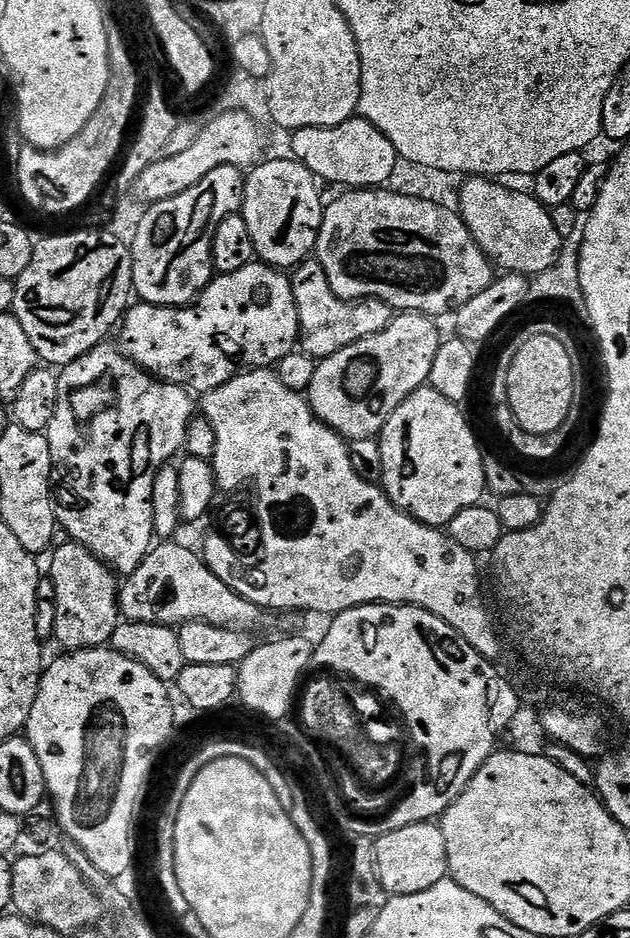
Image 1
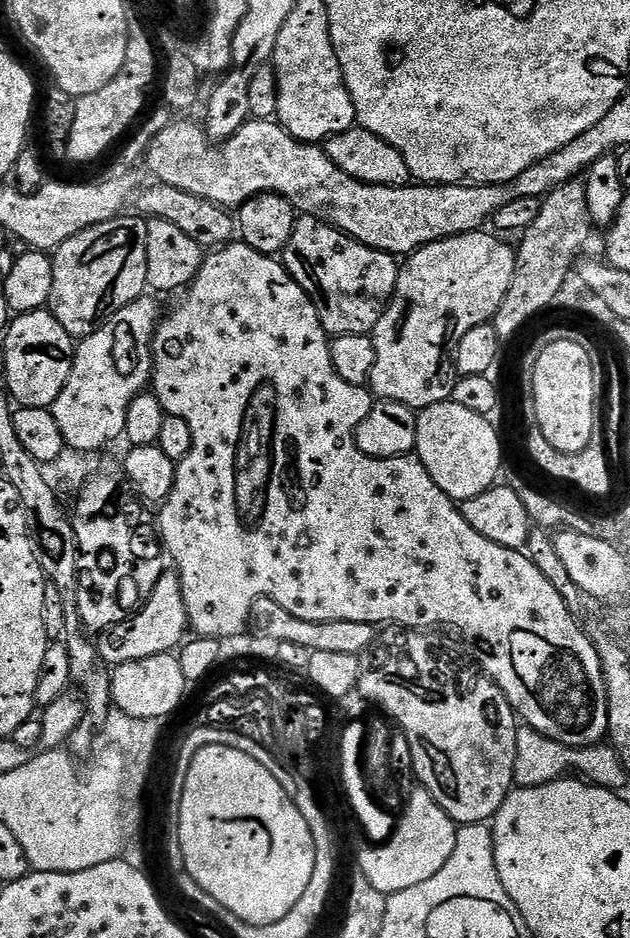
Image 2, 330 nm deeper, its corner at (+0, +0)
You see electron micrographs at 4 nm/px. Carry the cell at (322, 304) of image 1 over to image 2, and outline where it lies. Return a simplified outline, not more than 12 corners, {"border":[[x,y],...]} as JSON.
{"border":[[301,215],[282,263],[329,337],[371,334],[397,257]]}

